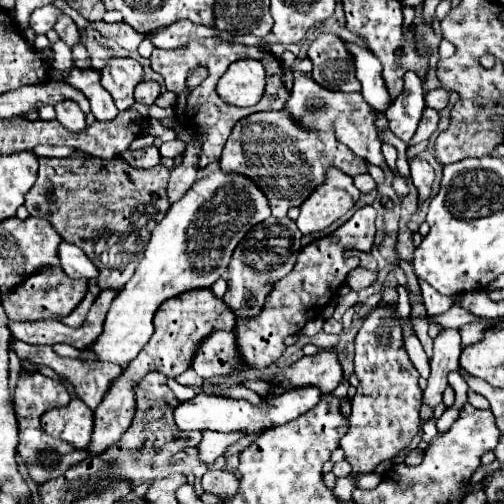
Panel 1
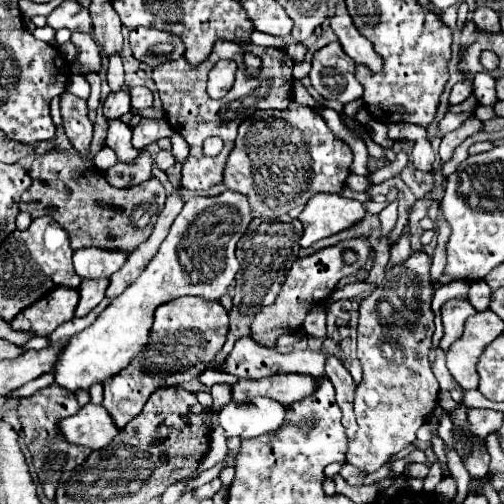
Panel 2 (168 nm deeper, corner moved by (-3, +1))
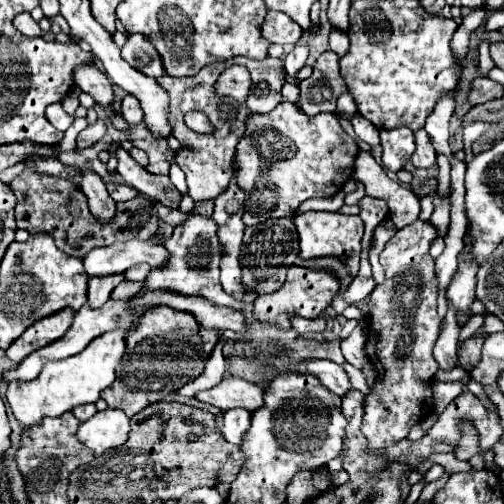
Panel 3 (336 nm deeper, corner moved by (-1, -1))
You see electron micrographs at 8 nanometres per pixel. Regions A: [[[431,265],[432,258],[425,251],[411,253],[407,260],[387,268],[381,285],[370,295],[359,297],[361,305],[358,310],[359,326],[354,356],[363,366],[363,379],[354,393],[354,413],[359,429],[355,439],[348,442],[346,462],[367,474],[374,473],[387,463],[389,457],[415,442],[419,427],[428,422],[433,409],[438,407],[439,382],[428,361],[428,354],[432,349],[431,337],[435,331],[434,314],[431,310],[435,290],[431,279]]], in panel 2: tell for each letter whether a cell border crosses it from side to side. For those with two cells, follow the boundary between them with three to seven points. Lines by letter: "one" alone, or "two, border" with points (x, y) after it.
A: one

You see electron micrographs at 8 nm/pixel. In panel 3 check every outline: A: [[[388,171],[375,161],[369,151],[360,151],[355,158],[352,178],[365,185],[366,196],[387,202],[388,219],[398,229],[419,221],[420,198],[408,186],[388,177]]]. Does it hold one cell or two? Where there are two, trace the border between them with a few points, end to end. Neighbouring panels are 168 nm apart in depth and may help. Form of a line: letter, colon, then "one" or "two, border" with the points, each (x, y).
A: one

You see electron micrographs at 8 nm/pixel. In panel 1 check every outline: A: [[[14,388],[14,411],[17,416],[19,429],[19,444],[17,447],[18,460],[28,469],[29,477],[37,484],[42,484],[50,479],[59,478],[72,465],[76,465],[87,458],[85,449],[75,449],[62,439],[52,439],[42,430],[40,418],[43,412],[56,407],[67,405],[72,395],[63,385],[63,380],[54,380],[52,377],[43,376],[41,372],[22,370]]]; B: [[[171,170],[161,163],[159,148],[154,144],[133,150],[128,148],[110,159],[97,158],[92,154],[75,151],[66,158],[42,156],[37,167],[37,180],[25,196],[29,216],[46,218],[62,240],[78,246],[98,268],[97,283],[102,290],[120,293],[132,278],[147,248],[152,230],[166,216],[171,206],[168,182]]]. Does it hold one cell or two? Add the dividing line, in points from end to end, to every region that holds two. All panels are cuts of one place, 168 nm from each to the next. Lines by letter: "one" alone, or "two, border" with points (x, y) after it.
A: one
B: two, border (120, 155), (134, 167), (151, 167), (160, 163)

